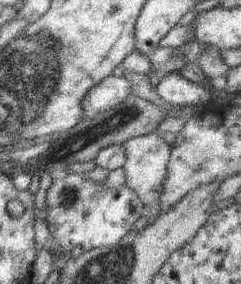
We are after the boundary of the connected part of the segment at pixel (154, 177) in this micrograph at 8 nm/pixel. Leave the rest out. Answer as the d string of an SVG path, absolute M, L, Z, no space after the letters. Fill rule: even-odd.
M150 132L139 135L138 138L122 141L126 150L126 161L123 165L125 173L125 185L140 196L146 207L154 205L163 193L163 182L168 173L168 163L171 155L171 144L164 140L162 134Z

